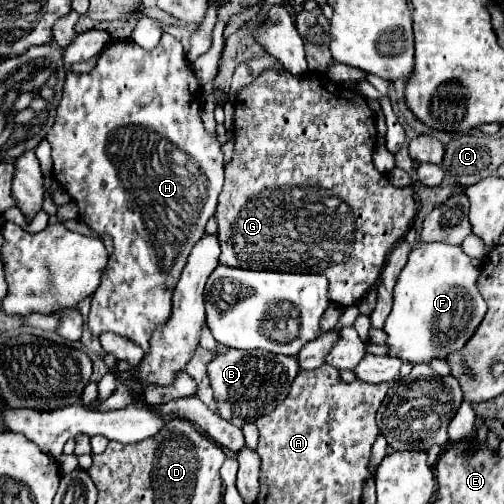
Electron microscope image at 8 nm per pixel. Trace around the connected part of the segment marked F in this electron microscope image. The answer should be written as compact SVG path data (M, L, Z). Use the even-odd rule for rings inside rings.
M419 244L409 254L409 262L401 270L393 292L393 310L385 322L389 354L421 364L463 348L487 312L485 300L475 288L477 276L479 260L469 258L461 246Z

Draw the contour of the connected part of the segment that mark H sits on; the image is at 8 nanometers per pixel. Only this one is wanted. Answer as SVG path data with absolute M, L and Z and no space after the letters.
M163 34L161 42L153 50L145 50L145 48L137 46L135 42L113 42L101 52L97 66L89 74L77 74L71 70L67 72L67 80L65 80L65 88L63 88L63 100L59 102L55 124L53 124L51 132L47 134L47 140L53 148L53 174L55 174L57 182L77 202L81 220L85 224L89 220L89 228L93 232L109 234L113 238L113 246L115 246L113 254L111 254L111 262L107 264L107 268L103 272L99 290L91 298L91 310L89 310L87 326L89 326L91 334L95 334L95 336L101 336L103 332L121 334L121 336L133 340L135 344L139 344L143 348L143 352L147 352L147 348L149 348L151 332L155 332L155 328L163 326L165 320L171 318L171 296L173 296L175 284L179 282L179 276L181 276L181 270L183 270L185 260L189 256L189 250L199 240L199 236L203 236L207 220L215 214L217 196L219 196L221 186L223 186L221 144L215 138L211 138L203 128L203 120L199 114L201 104L195 96L195 90L199 90L199 82L197 82L189 62L185 60L185 50L183 50L181 42L177 38L173 38L171 34Z

